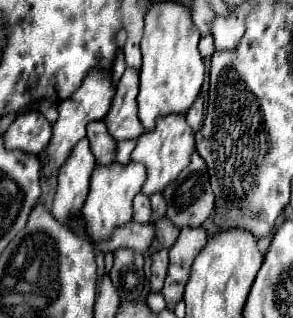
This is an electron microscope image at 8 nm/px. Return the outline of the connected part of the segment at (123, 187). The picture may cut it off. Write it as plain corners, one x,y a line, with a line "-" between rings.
134,161
128,165
120,165
120,163
98,165
94,169
92,179
90,179
90,195
82,209
82,217
84,217
86,229
88,229
86,235
90,237
92,243
110,239
110,235
114,233
116,227
132,221
132,199
142,189
144,177
146,177
144,165
134,163

